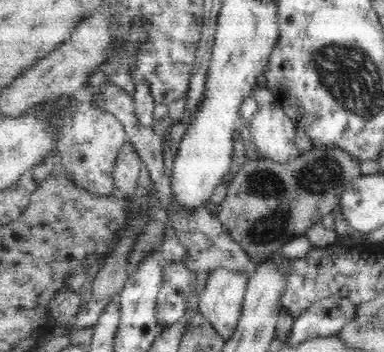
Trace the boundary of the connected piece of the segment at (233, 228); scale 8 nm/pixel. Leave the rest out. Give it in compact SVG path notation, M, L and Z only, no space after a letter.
M312 147L303 154L289 157L285 162L275 162L271 159L248 160L241 171L234 176L227 187L225 199L216 207L216 216L241 249L258 265L273 255L279 254L282 245L289 239L305 236L309 227L320 224L325 215L332 214L338 207L341 193L358 177L361 177L358 157L351 157L346 151L338 147L320 149Z

